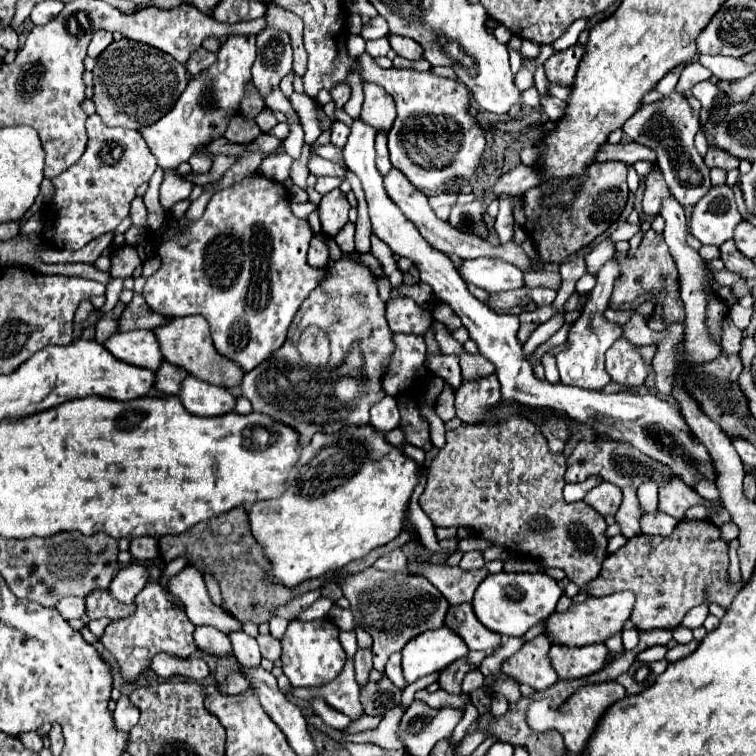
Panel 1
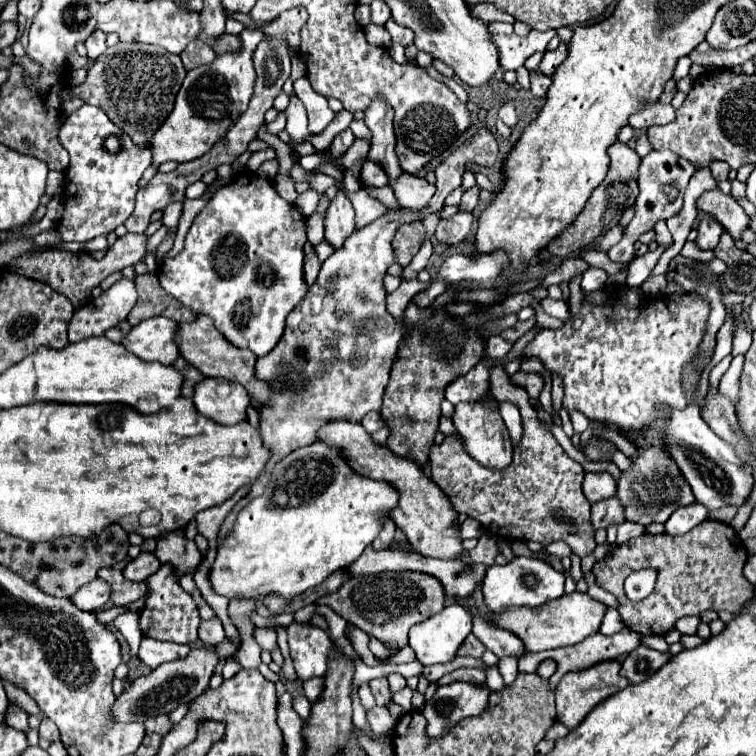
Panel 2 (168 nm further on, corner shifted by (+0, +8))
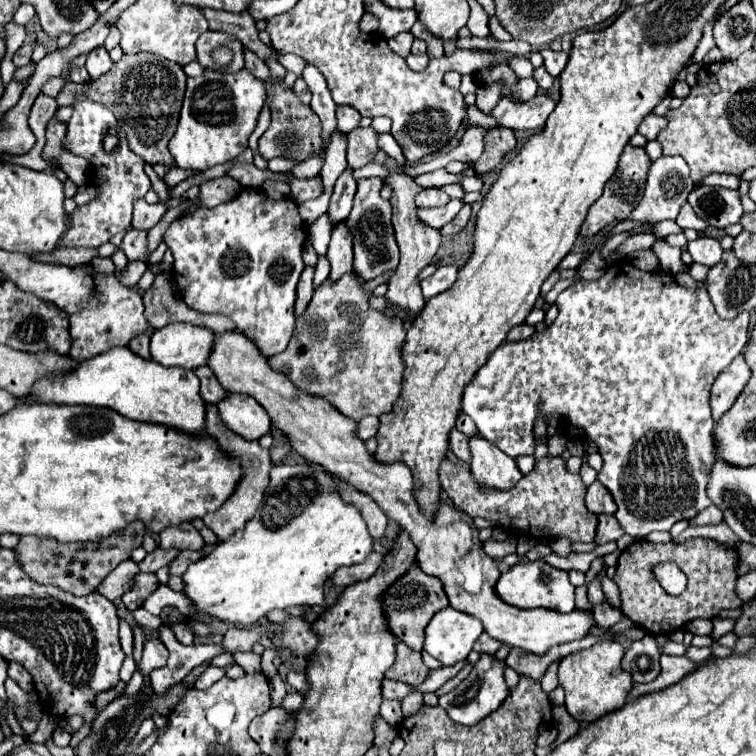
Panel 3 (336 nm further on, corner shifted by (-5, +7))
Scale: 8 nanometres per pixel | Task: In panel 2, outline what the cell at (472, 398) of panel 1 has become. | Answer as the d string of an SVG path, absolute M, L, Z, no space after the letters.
M486 395L484 399L476 399L476 403L458 403L456 411L452 415L454 427L456 427L456 431L460 431L466 451L476 461L480 461L484 467L504 469L512 461L510 435L508 435L508 429L506 429L504 421L502 421L500 413L492 411L492 407L488 407L486 403L496 403L496 399L492 395Z

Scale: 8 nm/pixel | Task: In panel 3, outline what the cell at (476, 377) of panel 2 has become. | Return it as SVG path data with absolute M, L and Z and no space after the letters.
M629 258L615 260L619 264L609 264L601 278L597 280L577 280L573 286L569 286L565 292L559 294L557 306L559 316L557 320L547 326L543 332L535 332L533 336L521 340L521 342L505 342L499 346L493 356L489 356L487 364L477 372L473 382L465 388L463 394L463 412L475 422L479 434L495 444L501 452L505 452L511 458L533 454L535 452L535 420L537 412L543 416L543 420L557 418L563 422L563 426L569 430L581 430L587 440L593 440L599 446L599 454L603 458L603 468L597 474L597 480L611 492L617 512L615 518L621 524L621 528L631 536L647 536L655 530L671 530L671 526L679 520L691 520L701 510L709 508L713 502L709 502L707 496L707 482L709 482L709 468L713 468L713 418L711 418L711 406L709 406L709 394L715 378L739 356L747 344L747 324L749 324L749 312L739 314L731 322L723 322L715 306L709 300L709 294L705 288L683 288L677 284L675 276L667 272L643 272L637 266L631 264Z

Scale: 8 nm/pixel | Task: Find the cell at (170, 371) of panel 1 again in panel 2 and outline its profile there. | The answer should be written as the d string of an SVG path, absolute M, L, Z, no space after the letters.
M178 357L178 359L176 359L174 367L184 375L182 395L184 395L184 397L192 397L192 395L194 395L194 385L196 385L198 381L202 381L202 379L204 379L204 375L202 375L196 367L192 367L190 363L186 363L182 357Z

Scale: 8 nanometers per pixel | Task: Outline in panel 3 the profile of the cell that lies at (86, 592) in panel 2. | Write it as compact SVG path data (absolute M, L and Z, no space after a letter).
M125 560L99 584L97 592L107 600L121 598L127 590L133 588L133 580L137 574L139 574L139 566L133 560Z

